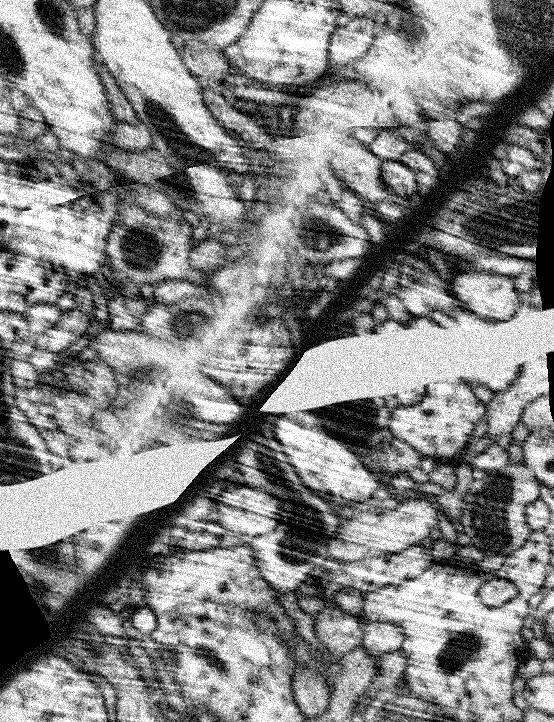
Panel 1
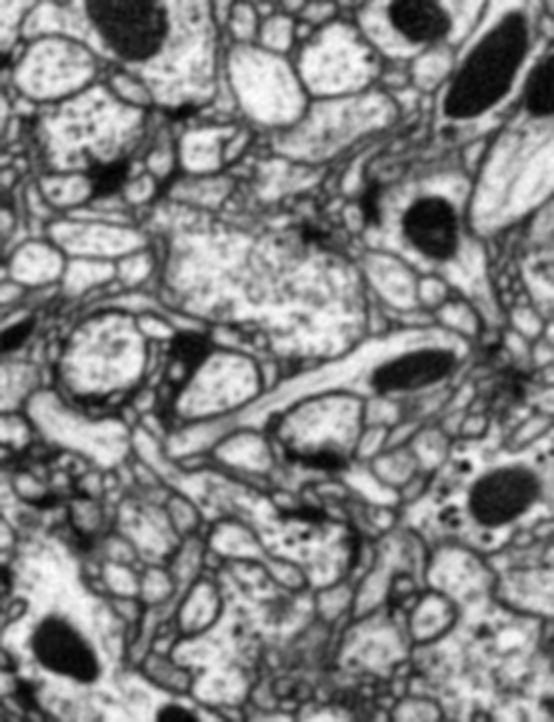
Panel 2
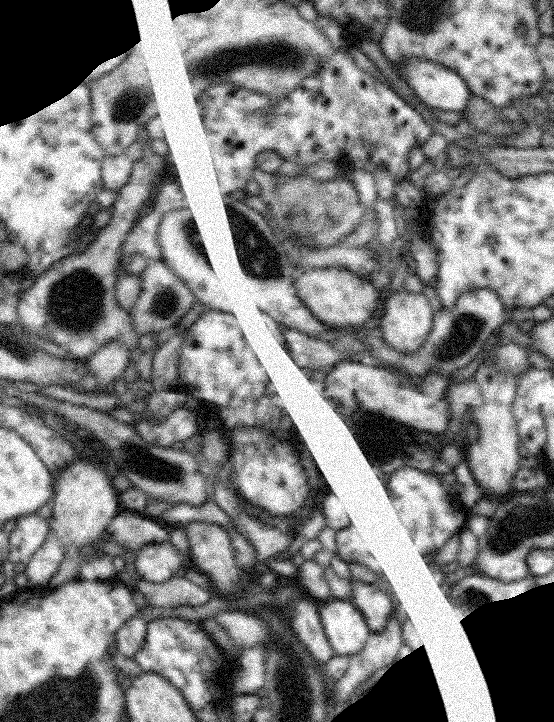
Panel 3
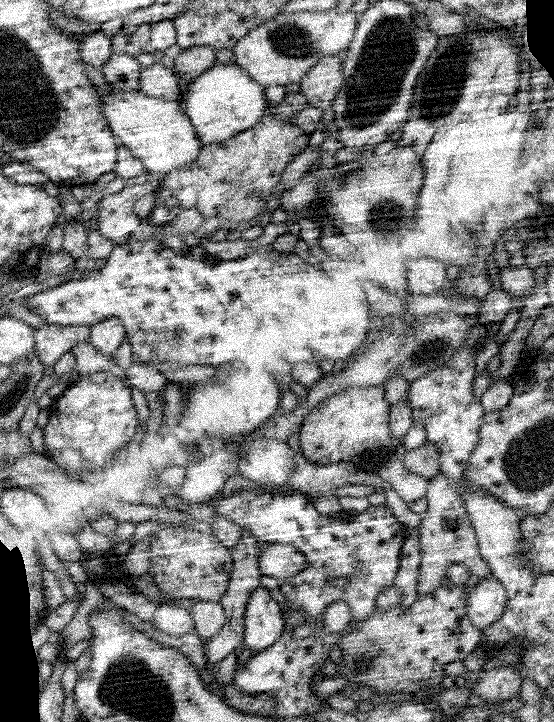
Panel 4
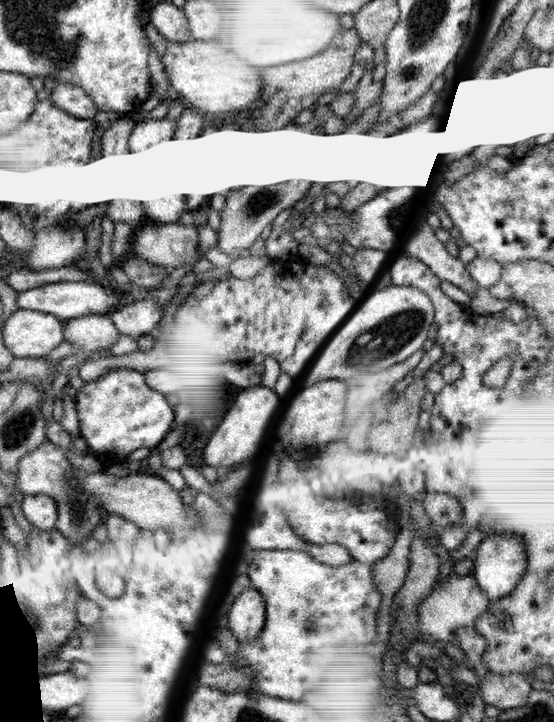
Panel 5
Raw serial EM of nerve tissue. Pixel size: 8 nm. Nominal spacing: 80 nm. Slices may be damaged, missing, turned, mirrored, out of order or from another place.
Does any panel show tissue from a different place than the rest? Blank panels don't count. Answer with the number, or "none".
none

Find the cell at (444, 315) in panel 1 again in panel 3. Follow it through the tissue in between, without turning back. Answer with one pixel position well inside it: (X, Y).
(375, 606)

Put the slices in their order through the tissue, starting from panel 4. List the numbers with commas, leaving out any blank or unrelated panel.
4, 2, 5, 3, 1

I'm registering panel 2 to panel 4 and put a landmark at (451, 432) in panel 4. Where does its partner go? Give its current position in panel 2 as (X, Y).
(424, 451)

